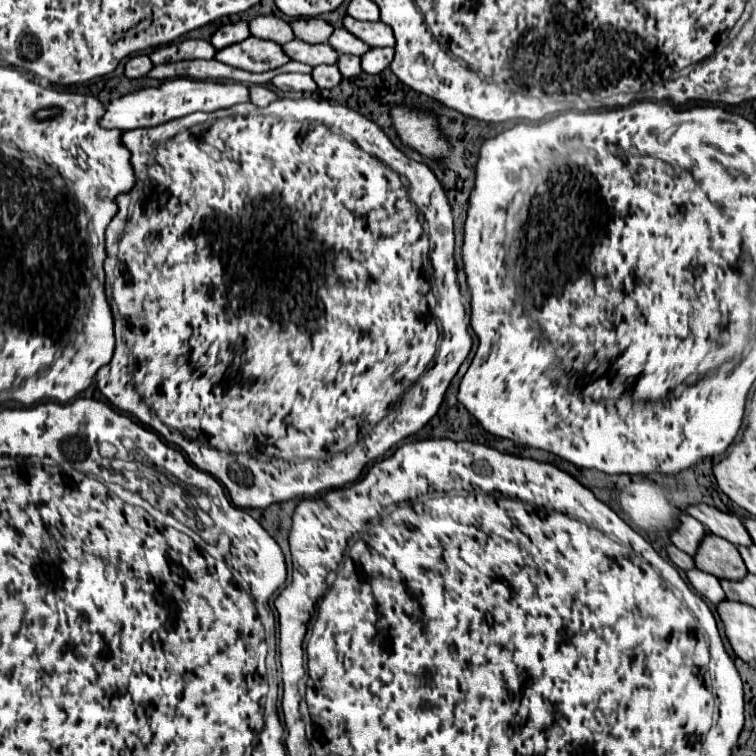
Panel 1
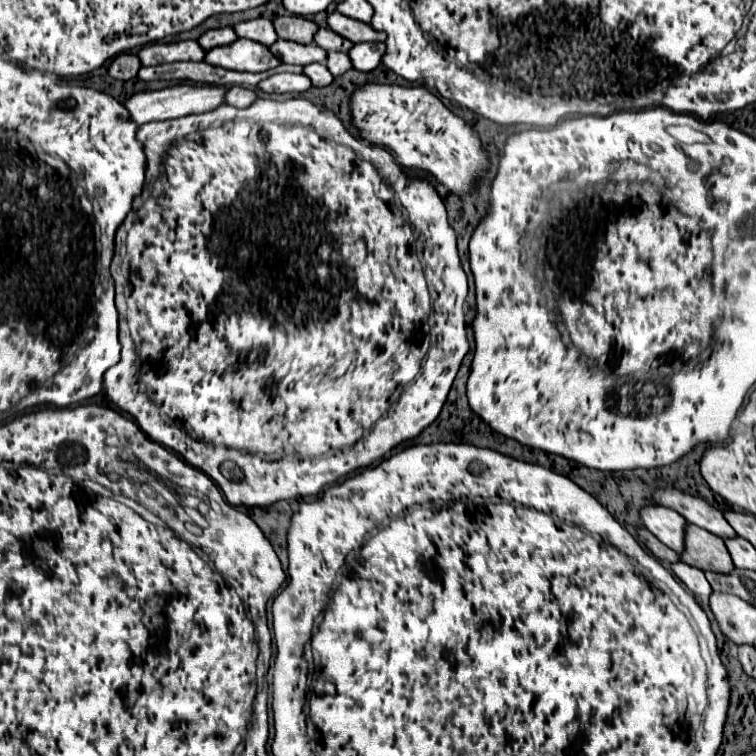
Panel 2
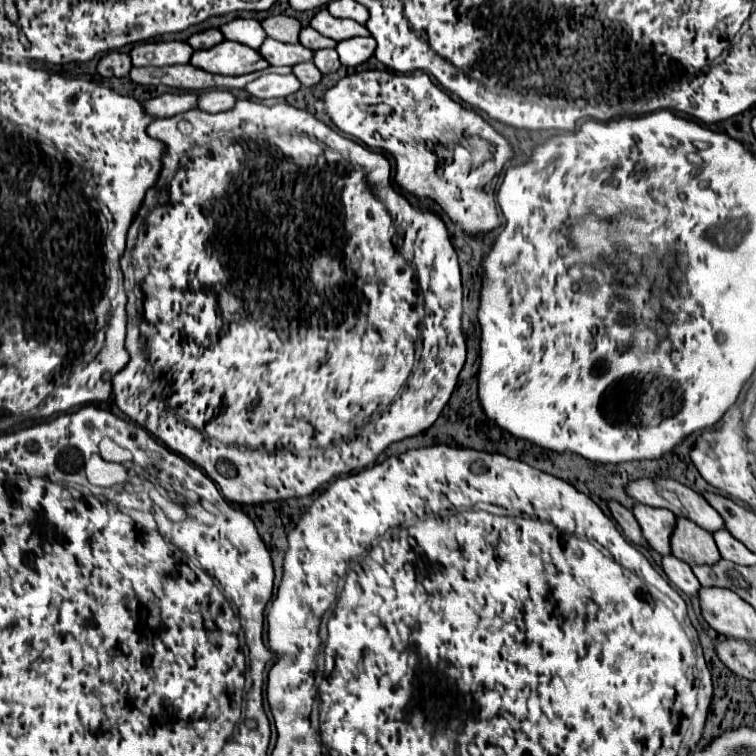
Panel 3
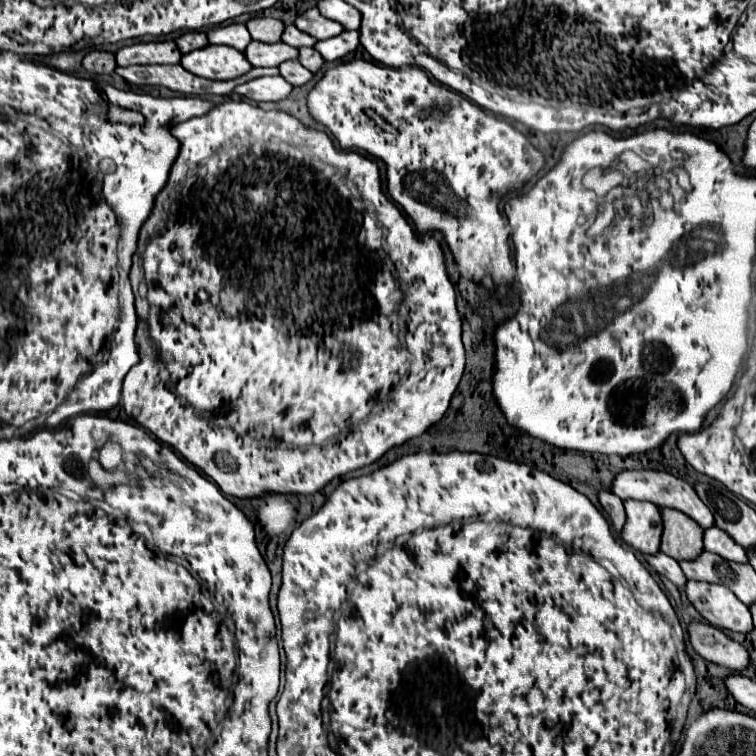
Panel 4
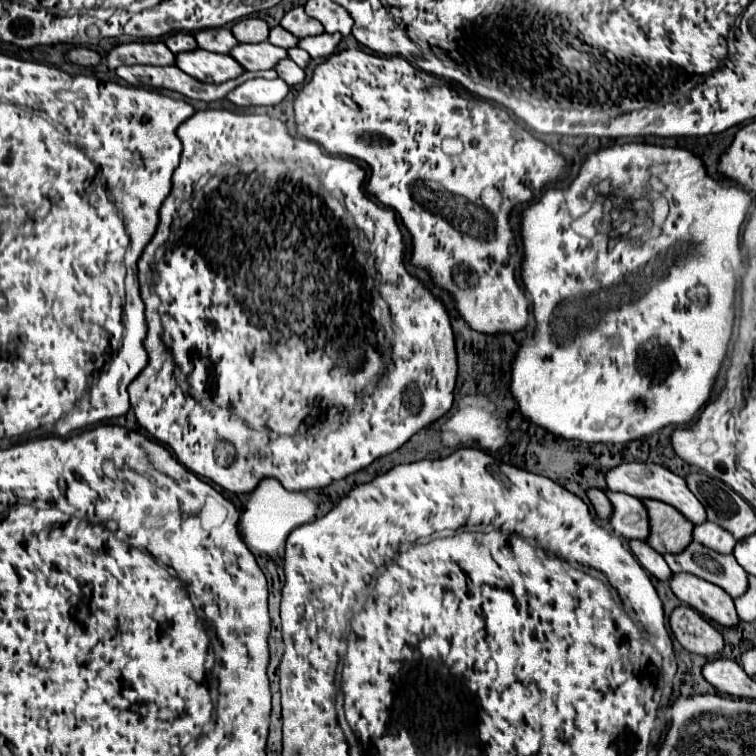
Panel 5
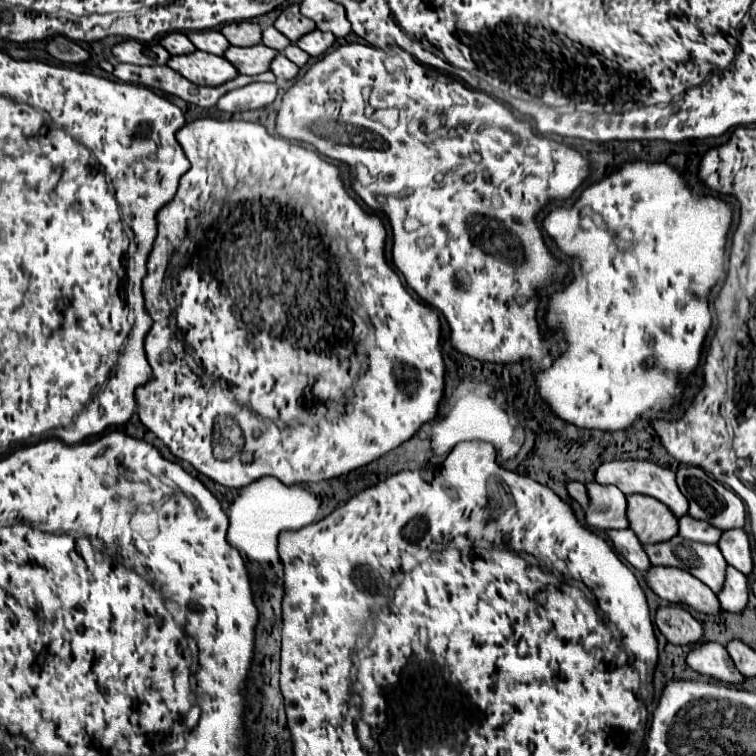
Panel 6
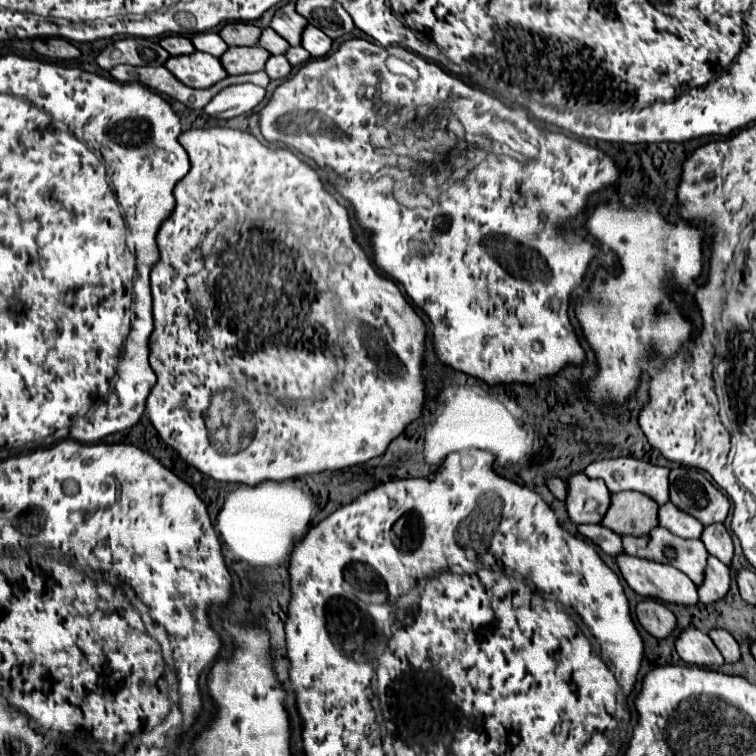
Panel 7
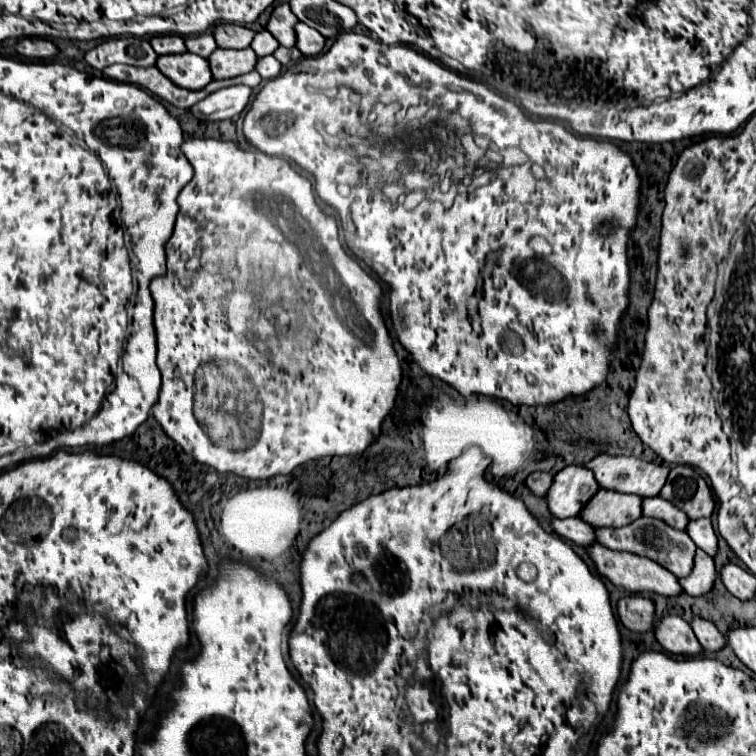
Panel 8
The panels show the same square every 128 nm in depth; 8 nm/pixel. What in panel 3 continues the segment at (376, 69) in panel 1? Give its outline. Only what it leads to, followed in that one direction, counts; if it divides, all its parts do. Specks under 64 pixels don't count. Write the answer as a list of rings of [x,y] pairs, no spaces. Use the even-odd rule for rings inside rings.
[[[356,36],[350,40],[340,40],[334,50],[338,52],[342,66],[358,66],[374,54],[374,44],[376,42],[372,36]]]

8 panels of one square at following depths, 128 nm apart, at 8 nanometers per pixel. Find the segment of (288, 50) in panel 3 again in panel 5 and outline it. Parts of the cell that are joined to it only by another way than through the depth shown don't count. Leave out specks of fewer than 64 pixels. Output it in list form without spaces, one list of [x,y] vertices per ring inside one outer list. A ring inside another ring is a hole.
[[[260,42],[260,44],[236,44],[230,50],[230,56],[244,68],[244,70],[268,70],[274,68],[282,58],[288,56],[284,48],[278,48],[270,42]]]

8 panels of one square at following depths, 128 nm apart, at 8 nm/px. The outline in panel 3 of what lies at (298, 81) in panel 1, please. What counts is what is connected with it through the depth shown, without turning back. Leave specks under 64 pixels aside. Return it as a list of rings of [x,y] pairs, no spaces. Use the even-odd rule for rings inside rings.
[[[266,74],[260,76],[258,80],[250,82],[244,86],[244,90],[258,98],[258,100],[266,100],[266,98],[286,98],[290,94],[294,94],[296,90],[300,90],[302,84],[298,84],[298,78],[294,74]]]

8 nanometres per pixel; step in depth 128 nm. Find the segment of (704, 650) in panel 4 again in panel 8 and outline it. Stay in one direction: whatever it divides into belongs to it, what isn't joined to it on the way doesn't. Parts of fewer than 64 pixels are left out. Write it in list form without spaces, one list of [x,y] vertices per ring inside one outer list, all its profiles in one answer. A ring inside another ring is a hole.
[[[626,596],[616,604],[616,616],[632,632],[648,632],[654,626],[654,604],[642,596]]]

